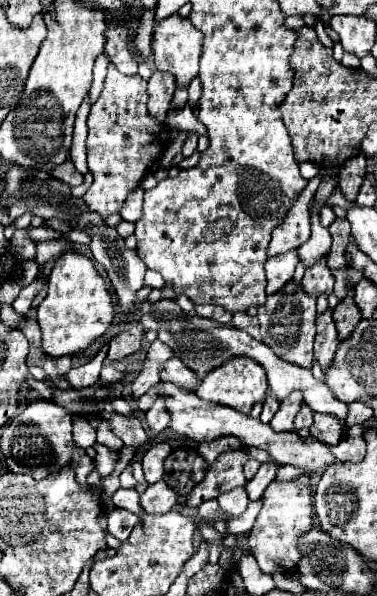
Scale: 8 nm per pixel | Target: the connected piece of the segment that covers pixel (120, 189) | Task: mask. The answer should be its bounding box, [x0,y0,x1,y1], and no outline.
[84,63,170,217]

